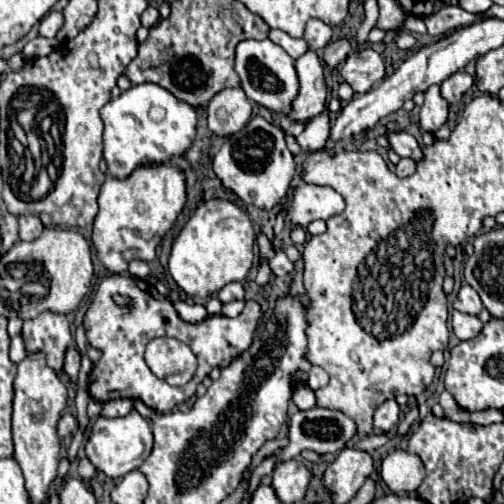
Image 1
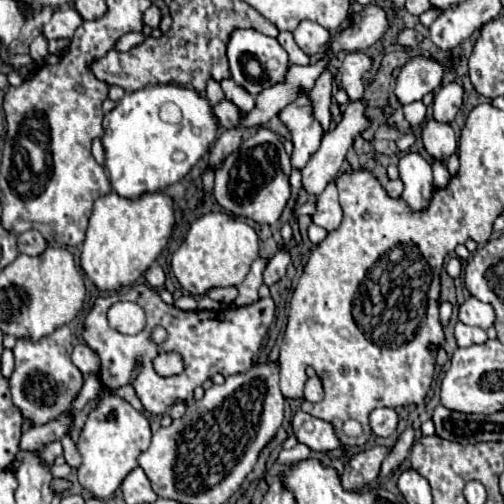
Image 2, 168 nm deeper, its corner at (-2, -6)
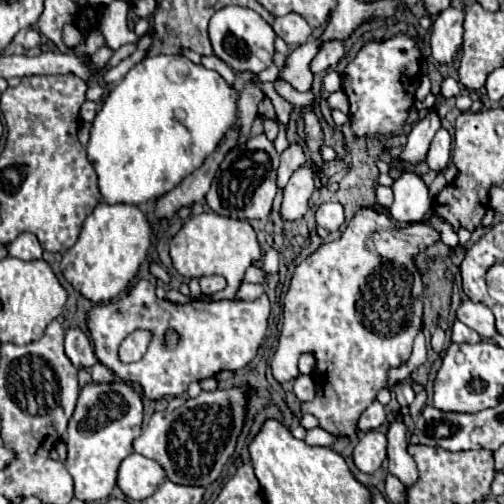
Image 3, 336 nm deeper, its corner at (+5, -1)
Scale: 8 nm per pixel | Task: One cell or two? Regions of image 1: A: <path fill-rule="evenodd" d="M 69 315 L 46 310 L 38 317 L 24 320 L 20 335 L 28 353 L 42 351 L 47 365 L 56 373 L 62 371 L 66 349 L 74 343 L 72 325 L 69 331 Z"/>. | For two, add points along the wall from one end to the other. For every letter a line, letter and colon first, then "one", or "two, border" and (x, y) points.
A: one

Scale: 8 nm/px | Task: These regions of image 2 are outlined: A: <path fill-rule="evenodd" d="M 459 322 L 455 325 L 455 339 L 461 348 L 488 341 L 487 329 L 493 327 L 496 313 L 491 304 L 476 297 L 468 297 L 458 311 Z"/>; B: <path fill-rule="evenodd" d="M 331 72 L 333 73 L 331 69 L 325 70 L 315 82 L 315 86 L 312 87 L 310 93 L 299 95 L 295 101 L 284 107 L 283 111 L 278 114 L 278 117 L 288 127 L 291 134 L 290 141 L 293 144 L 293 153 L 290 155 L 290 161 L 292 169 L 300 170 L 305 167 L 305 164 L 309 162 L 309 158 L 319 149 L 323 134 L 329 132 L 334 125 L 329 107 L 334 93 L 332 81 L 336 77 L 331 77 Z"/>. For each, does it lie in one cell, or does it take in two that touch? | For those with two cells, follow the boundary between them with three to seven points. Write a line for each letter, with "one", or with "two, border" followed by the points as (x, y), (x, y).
A: two, border (459, 321), (479, 326), (485, 332)
B: two, border (308, 94), (311, 115), (319, 124), (323, 133)

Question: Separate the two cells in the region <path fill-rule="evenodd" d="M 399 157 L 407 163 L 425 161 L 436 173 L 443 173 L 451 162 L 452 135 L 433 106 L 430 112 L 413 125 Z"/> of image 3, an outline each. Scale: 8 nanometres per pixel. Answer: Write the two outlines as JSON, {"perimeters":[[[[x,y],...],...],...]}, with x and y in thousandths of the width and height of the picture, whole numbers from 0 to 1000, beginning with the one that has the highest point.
{"perimeters":[[[[859,210],[837,238],[819,248],[806,286],[794,298],[792,312],[808,323],[843,319],[857,276],[875,250],[879,250],[879,238],[869,228],[869,214]]],[[[879,248],[861,268],[845,306],[843,321],[865,343],[879,343],[895,321],[897,268],[889,250]]]]}

